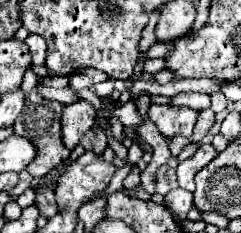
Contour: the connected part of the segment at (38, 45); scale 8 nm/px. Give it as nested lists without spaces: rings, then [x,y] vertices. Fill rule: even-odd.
[[[28,35],[24,41],[32,55],[32,65],[44,65],[46,63],[46,41],[40,35]]]

